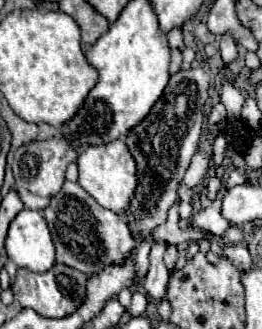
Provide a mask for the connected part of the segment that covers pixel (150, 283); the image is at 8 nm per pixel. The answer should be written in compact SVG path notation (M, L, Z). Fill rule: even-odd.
M155 242L151 246L151 252L149 252L149 270L147 270L147 276L143 280L145 292L153 300L157 300L157 302L161 298L165 298L167 282L169 282L169 276L171 276L171 272L163 264L163 252L165 252L165 248L167 248L165 242Z

